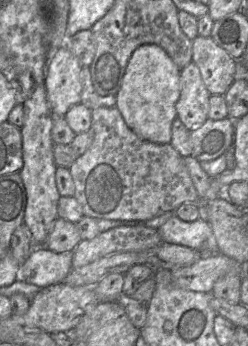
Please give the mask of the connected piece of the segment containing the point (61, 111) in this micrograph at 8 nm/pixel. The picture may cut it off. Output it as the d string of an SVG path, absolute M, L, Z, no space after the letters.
M66 46L58 49L47 64L45 88L54 116L65 116L74 105L81 103L82 66Z

